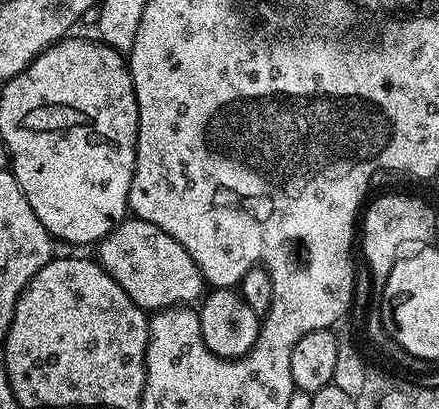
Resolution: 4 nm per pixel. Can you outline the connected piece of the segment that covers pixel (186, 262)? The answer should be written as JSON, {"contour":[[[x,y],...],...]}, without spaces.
{"contour":[[[134,217],[124,219],[99,239],[97,248],[99,266],[104,267],[109,277],[129,293],[131,300],[148,313],[160,311],[162,307],[194,304],[194,299],[204,294],[205,280],[193,257],[189,257],[169,233],[157,229],[157,225],[149,225],[149,221]]]}

